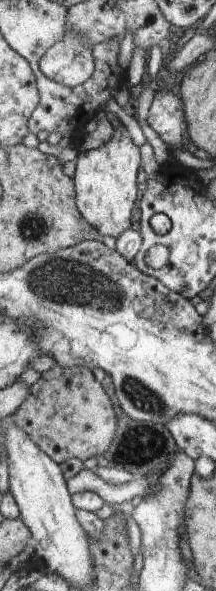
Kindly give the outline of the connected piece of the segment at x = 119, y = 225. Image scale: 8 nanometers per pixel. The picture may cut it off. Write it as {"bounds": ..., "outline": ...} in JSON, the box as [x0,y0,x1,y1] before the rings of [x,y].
{"bounds":[73,126,140,238],"outline":[[[125,126],[116,129],[100,148],[79,152],[73,176],[77,188],[78,210],[103,236],[118,238],[130,229],[132,212],[138,202],[140,148],[132,142]]]}

